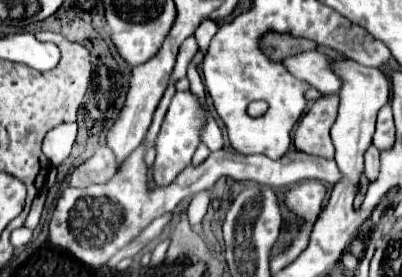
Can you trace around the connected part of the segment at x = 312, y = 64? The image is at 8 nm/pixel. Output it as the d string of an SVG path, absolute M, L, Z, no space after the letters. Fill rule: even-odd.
M301 52L285 58L283 64L295 78L307 82L309 86L323 94L337 92L341 86L341 80L331 72L327 58L319 52Z

